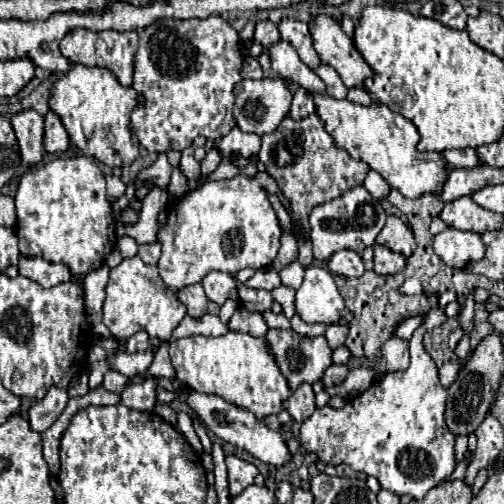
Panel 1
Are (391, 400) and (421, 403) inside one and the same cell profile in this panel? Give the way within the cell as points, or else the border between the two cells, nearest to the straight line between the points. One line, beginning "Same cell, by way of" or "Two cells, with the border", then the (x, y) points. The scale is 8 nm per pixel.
Same cell, by way of (406, 401)

